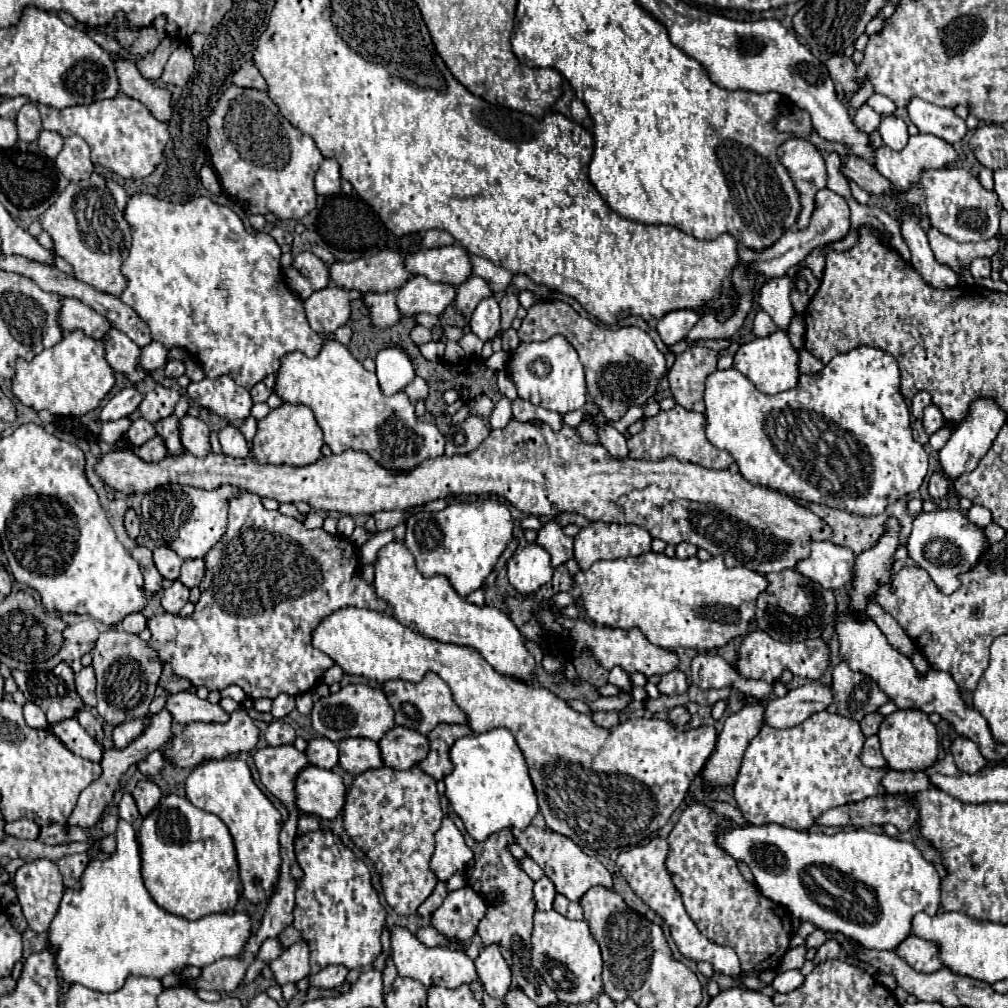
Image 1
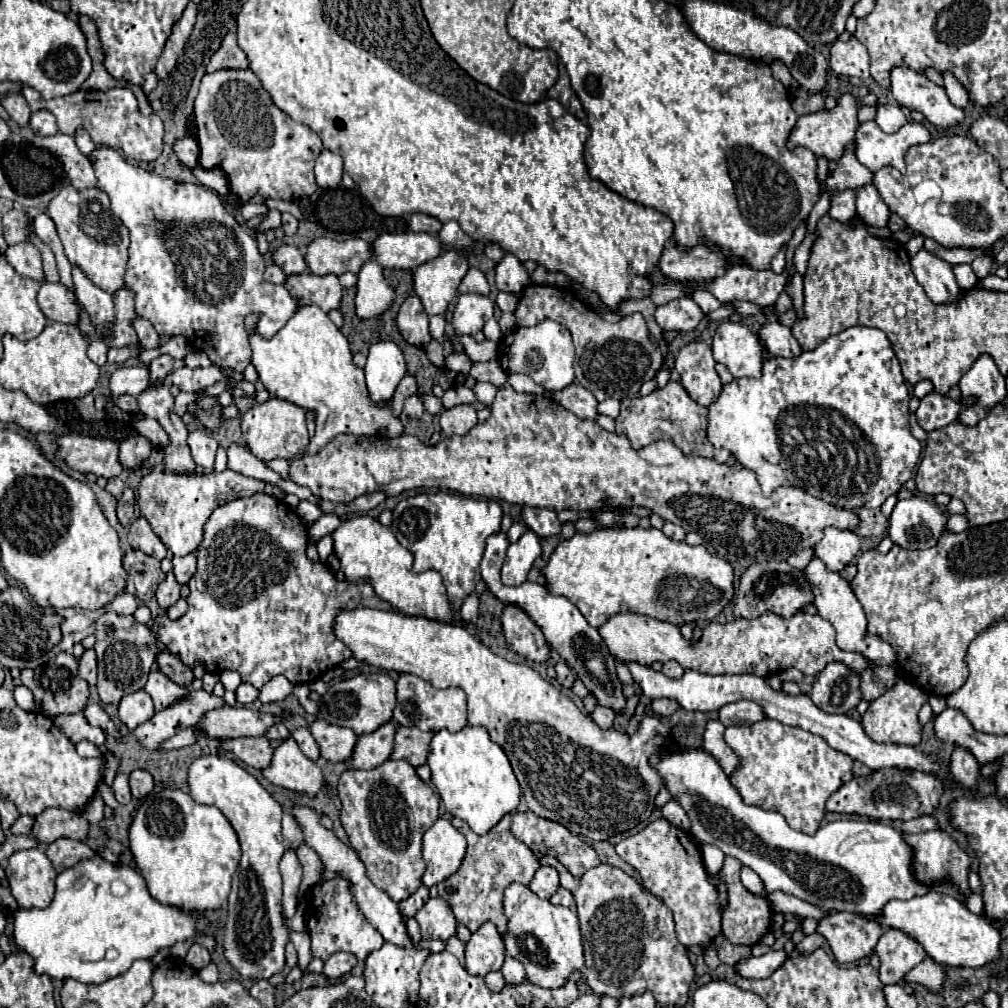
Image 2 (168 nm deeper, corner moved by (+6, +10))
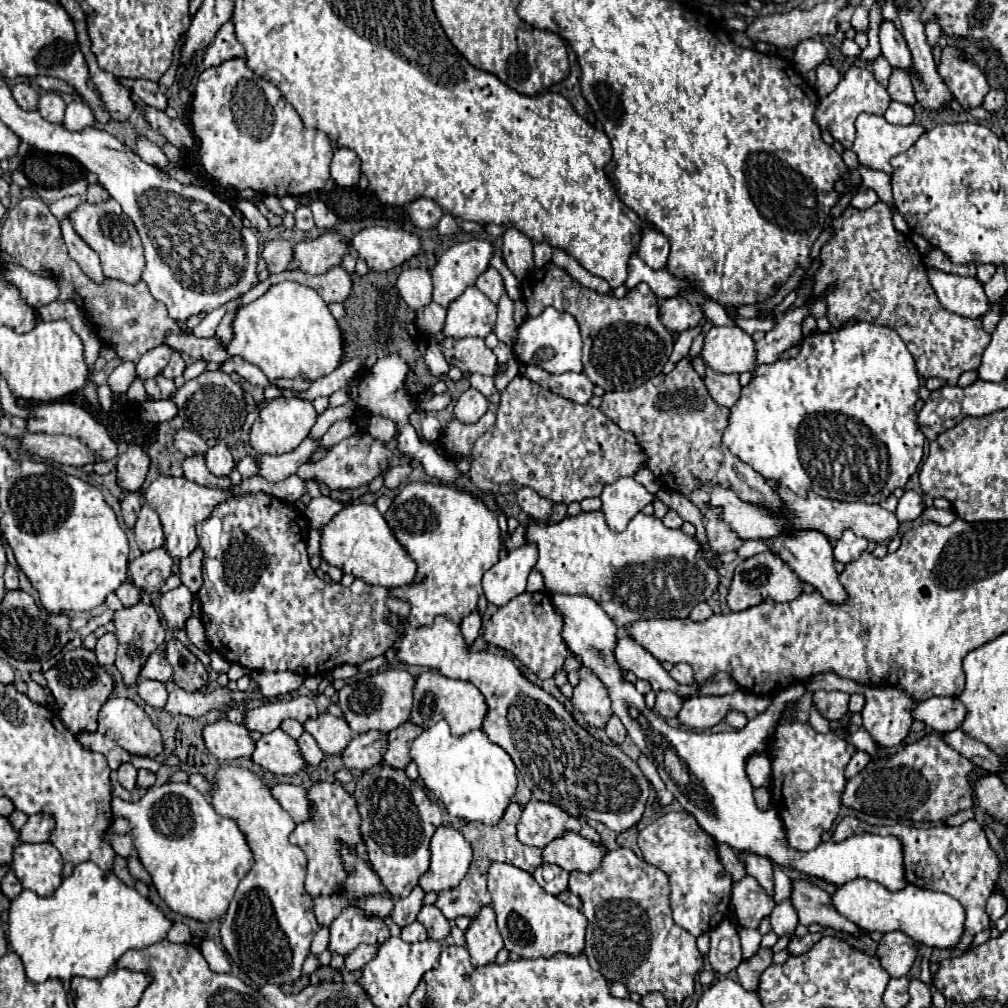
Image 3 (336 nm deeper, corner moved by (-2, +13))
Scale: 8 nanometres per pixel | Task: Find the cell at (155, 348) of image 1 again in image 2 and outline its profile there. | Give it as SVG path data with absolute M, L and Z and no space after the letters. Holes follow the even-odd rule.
M110 348L108 350L108 362L110 364L122 364L124 360L136 358L140 354L140 348Z

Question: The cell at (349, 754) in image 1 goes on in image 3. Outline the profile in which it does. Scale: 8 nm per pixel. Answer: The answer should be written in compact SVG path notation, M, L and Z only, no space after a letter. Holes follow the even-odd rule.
M322 713L316 719L304 723L304 731L308 731L324 751L324 755L340 755L352 739L352 731L342 717L334 717L330 713Z

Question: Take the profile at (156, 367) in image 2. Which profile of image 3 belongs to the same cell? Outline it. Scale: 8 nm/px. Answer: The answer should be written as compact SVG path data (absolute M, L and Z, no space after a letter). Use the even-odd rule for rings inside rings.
M176 351L176 353L172 353L172 357L170 357L170 363L164 367L164 371L162 371L162 375L164 377L168 377L168 379L174 379L174 377L178 377L178 375L182 375L182 371L184 371L184 361L182 361L182 357L180 357L180 353Z

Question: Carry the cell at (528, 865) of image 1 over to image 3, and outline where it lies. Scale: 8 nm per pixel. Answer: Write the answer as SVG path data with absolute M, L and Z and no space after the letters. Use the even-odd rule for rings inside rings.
M616 849L608 851L600 867L592 873L572 871L570 891L580 895L582 913L588 919L584 949L588 961L592 969L608 977L608 983L624 983L628 991L634 991L638 995L658 991L666 999L672 999L676 1003L682 1003L694 993L694 979L702 969L702 953L696 947L696 937L672 921L668 877L660 869L648 865L644 859L638 859L630 849Z

